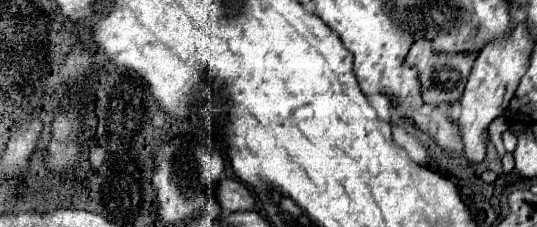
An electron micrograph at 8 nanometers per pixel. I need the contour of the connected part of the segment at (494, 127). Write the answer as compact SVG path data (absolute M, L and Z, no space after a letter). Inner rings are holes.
M505 116L496 118L489 126L490 141L496 147L497 153L503 157L506 153L502 142L502 134L509 129L510 123Z

